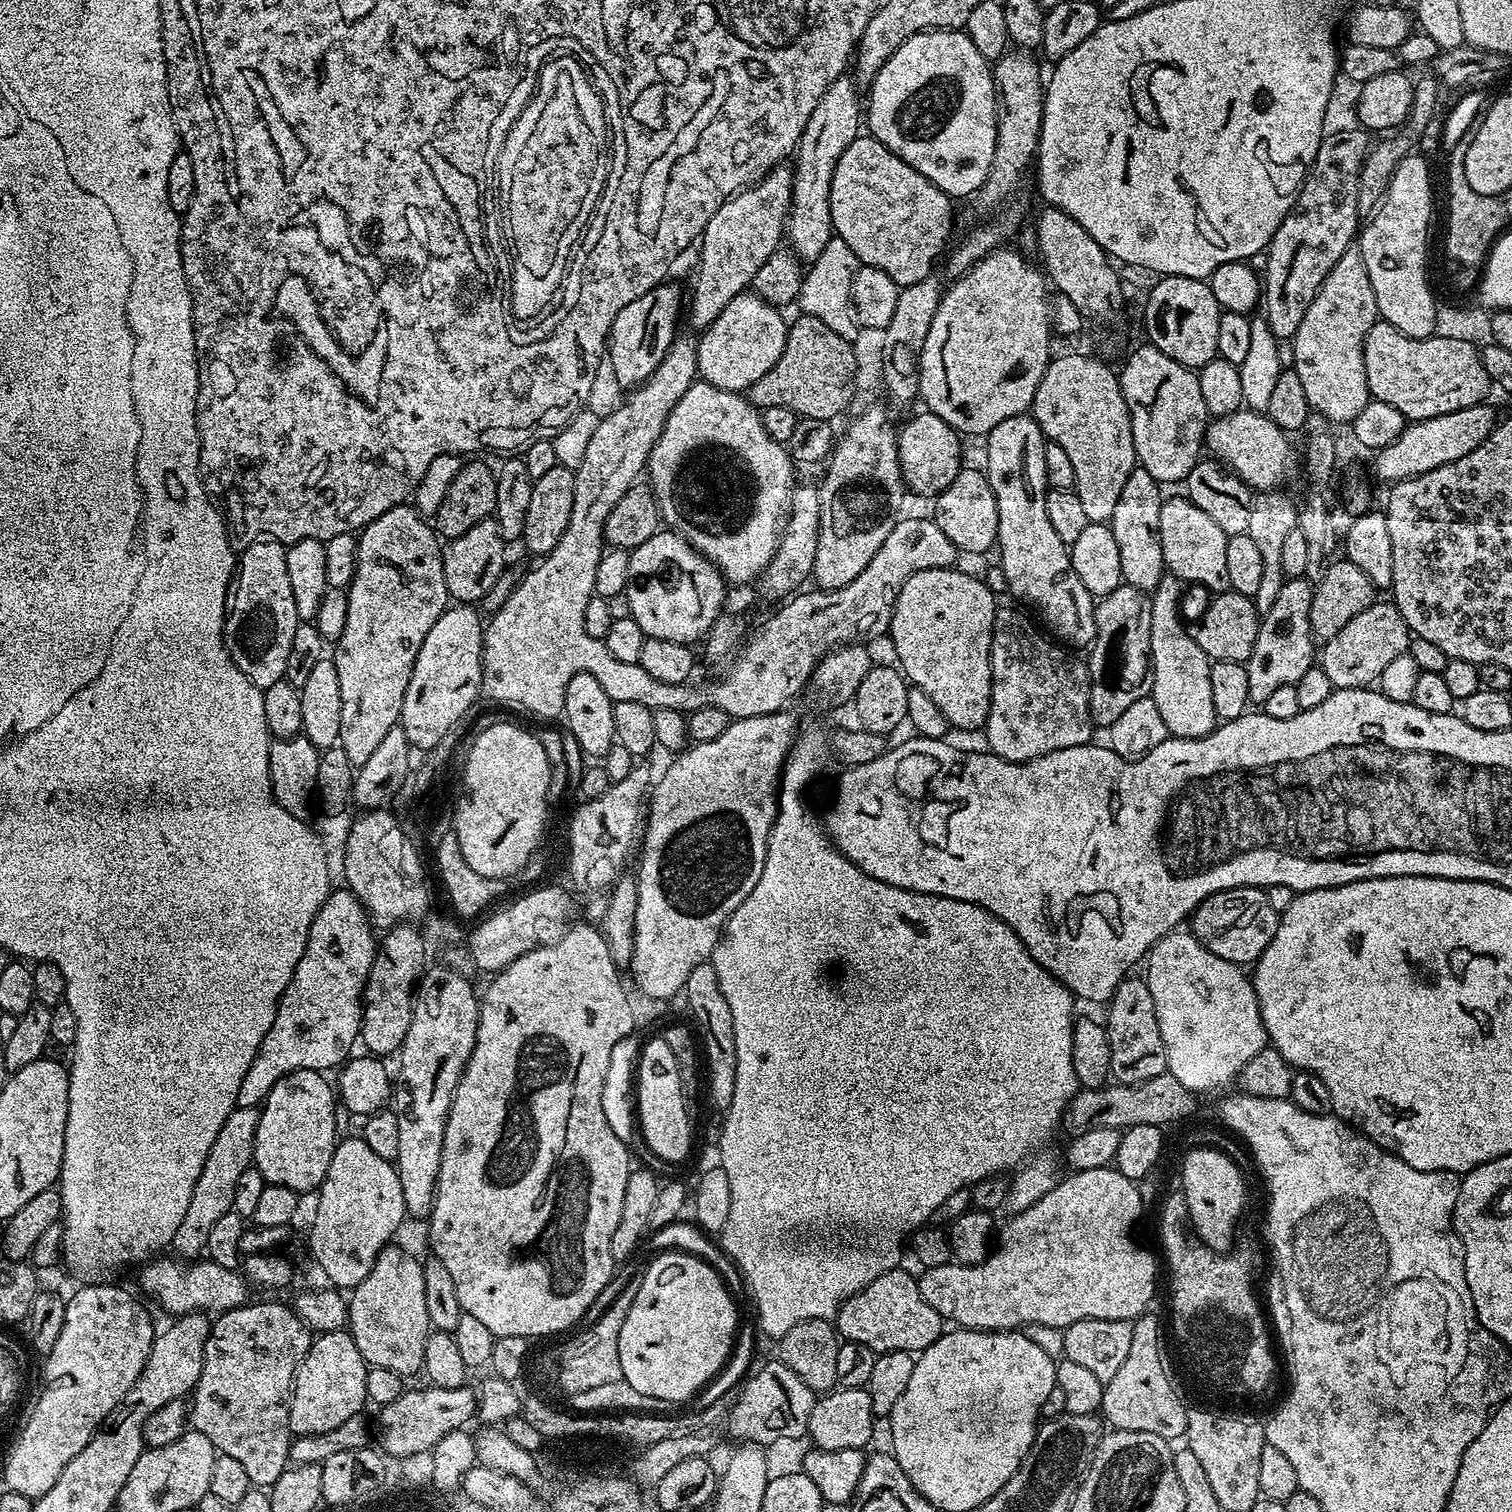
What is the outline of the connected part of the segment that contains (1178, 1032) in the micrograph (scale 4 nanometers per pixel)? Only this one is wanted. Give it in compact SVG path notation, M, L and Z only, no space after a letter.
M1188 930L1167 932L1149 950L1147 964L1146 979L1166 1046L1167 1075L1197 1094L1224 1088L1231 1080L1233 1083L1246 1062L1266 1046L1262 1014L1249 973L1206 950Z

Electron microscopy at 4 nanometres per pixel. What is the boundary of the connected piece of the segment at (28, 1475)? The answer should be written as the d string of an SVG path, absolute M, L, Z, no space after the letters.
M88 1282L85 1288L80 1288L71 1297L66 1300L66 1322L62 1322L62 1334L58 1334L58 1342L54 1342L54 1350L50 1350L50 1354L43 1357L44 1364L44 1388L45 1392L36 1400L36 1405L32 1408L32 1413L28 1416L28 1421L24 1424L24 1429L20 1432L20 1437L12 1444L12 1449L8 1452L8 1457L4 1460L4 1485L3 1487L9 1492L17 1492L18 1494L26 1494L33 1498L38 1498L42 1494L46 1494L46 1490L50 1490L50 1486L54 1486L54 1482L58 1482L58 1474L62 1474L62 1470L66 1466L66 1462L70 1462L70 1458L74 1458L74 1454L78 1454L78 1450L82 1450L82 1446L86 1446L90 1442L90 1438L100 1429L106 1417L119 1406L126 1398L126 1394L134 1386L134 1382L138 1382L138 1374L142 1374L142 1370L148 1361L148 1355L152 1349L152 1342L158 1335L158 1328L152 1325L152 1320L148 1317L148 1312L127 1292L124 1288L115 1288L112 1284L104 1284L108 1282Z

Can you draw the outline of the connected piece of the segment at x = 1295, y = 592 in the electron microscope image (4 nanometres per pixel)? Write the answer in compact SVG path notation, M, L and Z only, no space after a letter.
M1303 577L1287 579L1281 593L1278 594L1278 599L1274 601L1274 606L1271 607L1270 612L1262 616L1258 638L1254 642L1254 650L1246 662L1248 670L1246 678L1250 685L1250 701L1253 705L1264 705L1266 698L1270 698L1270 693L1273 690L1278 690L1282 686L1296 684L1298 678L1302 678L1302 674L1314 666L1314 648L1312 652L1314 639L1310 624L1312 593L1313 585L1307 579Z

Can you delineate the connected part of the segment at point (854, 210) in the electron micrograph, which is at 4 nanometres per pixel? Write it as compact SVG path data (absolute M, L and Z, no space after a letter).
M861 134L854 142L850 142L850 146L842 150L838 166L834 166L834 178L830 182L830 218L833 233L846 242L846 246L850 246L861 265L885 271L899 286L913 284L933 275L935 268L932 267L935 266L940 251L949 247L952 204L953 197L938 190L938 186L934 186L930 178L918 174L914 166L902 162L902 158L882 146L882 142L878 142L871 134Z

